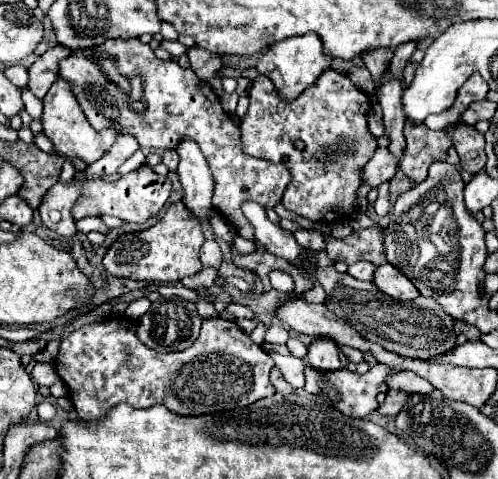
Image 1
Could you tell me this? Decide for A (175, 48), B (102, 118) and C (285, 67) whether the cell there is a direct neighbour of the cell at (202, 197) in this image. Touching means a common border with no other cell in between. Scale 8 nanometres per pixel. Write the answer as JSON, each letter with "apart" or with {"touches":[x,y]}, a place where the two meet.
{"A":"apart","B":{"touches":[205,160]},"C":"apart"}

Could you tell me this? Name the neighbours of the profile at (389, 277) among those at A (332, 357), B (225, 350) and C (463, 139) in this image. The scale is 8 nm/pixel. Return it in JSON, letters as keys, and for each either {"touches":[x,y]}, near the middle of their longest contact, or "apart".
{"A":"apart","B":"apart","C":"apart"}

